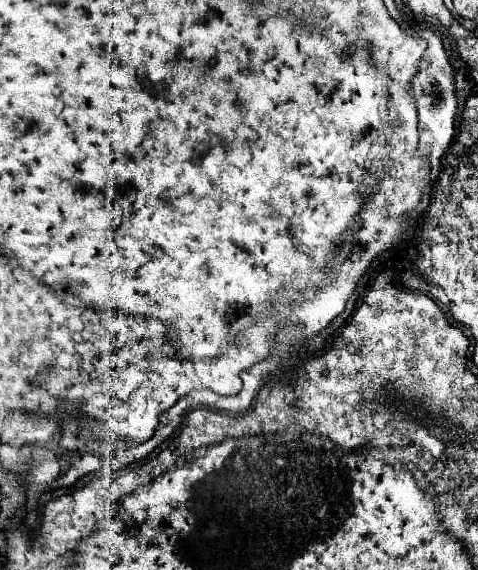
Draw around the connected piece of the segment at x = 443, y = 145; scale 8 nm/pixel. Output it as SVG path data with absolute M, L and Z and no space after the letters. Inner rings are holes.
M425 29L423 39L427 41L427 51L423 55L423 59L419 61L419 69L411 81L411 89L415 95L415 103L417 103L417 111L419 111L419 133L421 133L421 141L423 135L425 141L433 141L431 147L437 147L437 151L443 155L455 135L455 113L457 113L457 97L455 97L455 83L453 83L453 69L447 61L445 49L441 39Z

